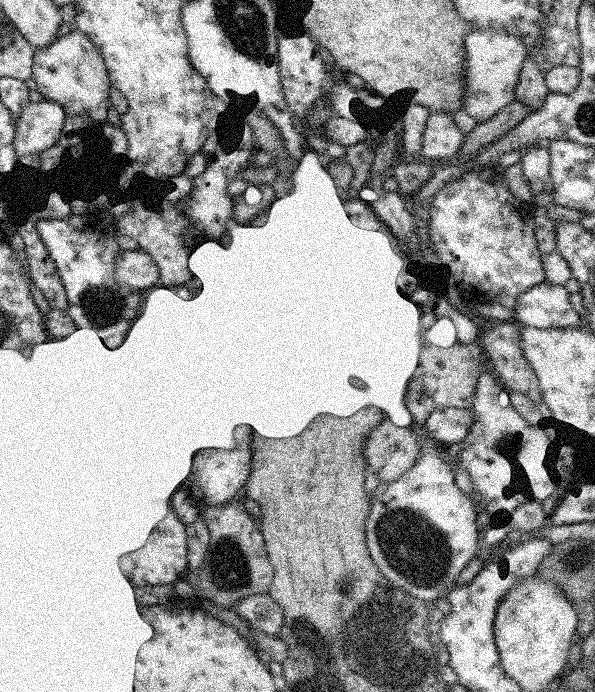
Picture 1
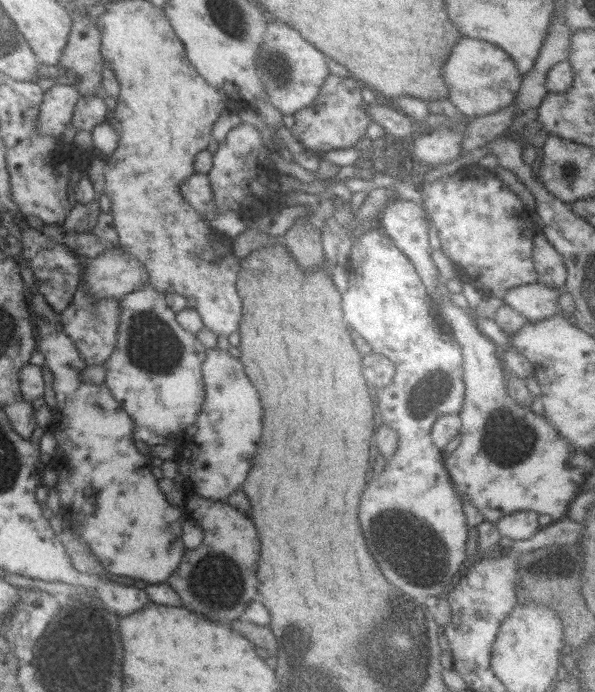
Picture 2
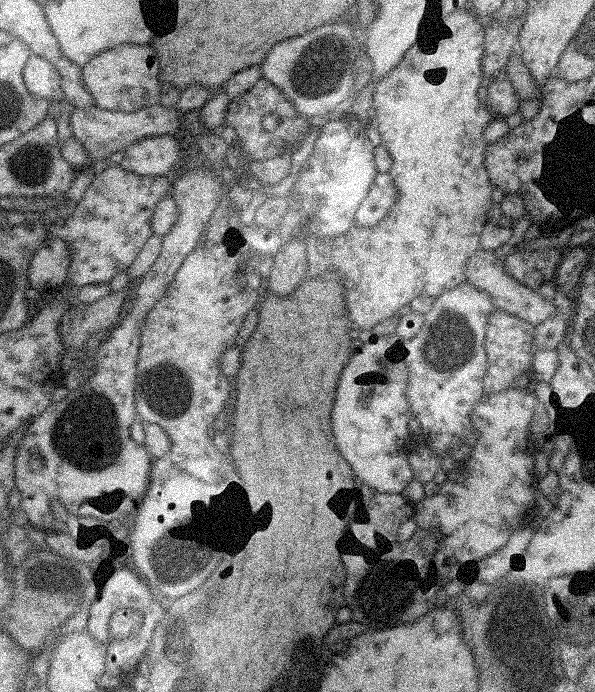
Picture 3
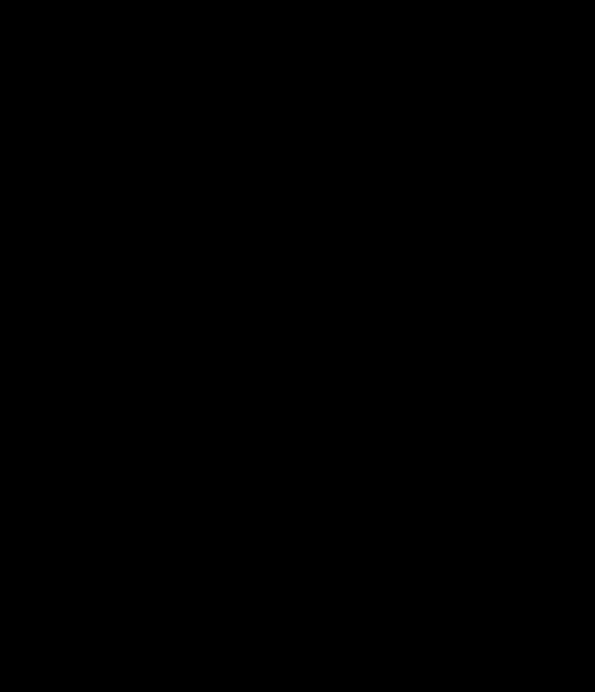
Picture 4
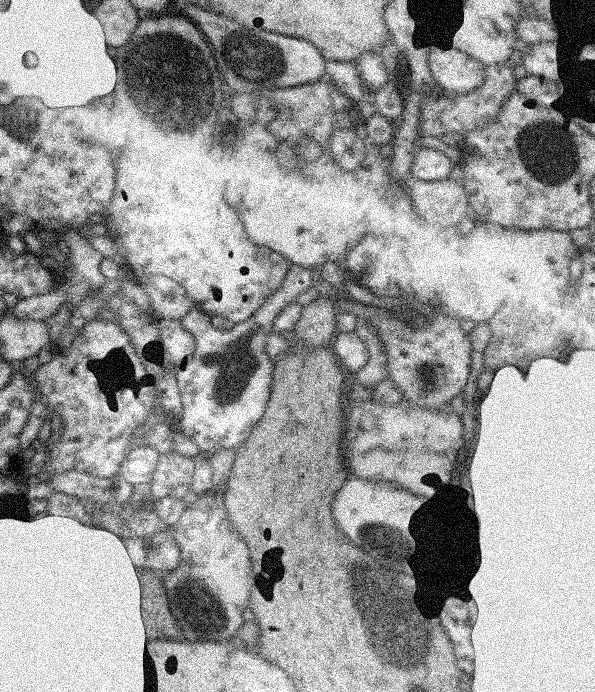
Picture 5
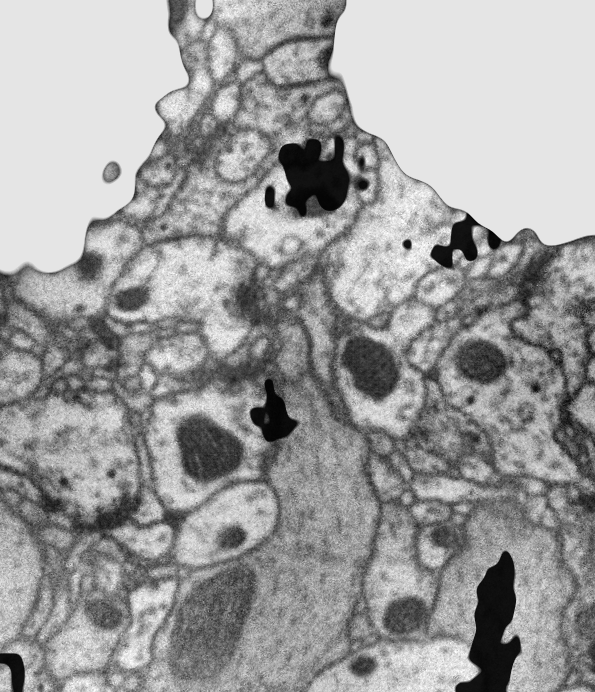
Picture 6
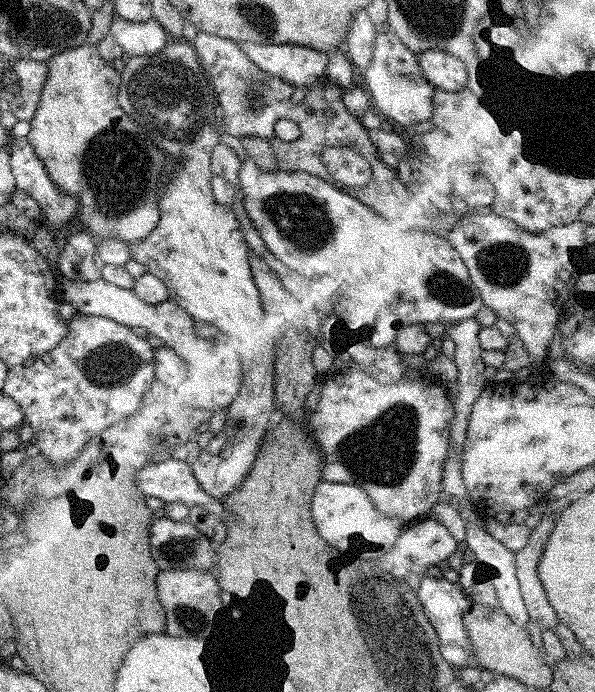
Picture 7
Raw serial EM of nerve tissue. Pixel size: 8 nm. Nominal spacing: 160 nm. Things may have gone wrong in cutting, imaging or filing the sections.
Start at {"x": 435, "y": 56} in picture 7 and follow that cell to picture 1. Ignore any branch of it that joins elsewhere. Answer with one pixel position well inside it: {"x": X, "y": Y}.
{"x": 494, "y": 61}

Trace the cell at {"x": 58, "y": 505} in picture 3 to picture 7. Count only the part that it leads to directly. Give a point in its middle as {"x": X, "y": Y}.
{"x": 425, "y": 544}

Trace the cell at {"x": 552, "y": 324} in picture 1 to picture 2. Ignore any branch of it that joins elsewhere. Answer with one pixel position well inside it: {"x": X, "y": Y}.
{"x": 535, "y": 302}

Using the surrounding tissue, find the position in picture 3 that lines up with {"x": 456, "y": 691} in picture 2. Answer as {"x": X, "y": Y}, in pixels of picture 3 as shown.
{"x": 138, "y": 691}

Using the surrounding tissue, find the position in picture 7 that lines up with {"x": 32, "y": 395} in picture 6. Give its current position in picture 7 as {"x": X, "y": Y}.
{"x": 567, "y": 389}

